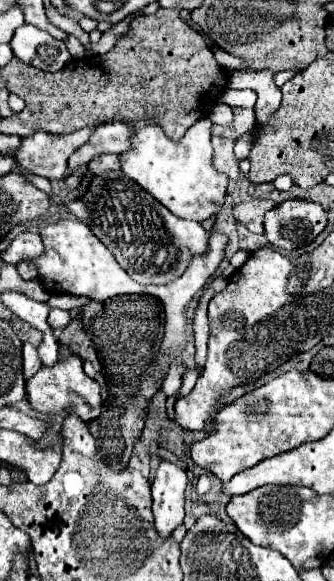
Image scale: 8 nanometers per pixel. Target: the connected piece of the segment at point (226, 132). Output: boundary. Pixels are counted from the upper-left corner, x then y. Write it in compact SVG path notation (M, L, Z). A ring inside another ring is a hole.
M233 108L233 128L223 127L213 124L211 132L213 136L223 136L229 140L239 140L245 132L251 132L255 126L255 112L253 110L243 110L243 108Z

